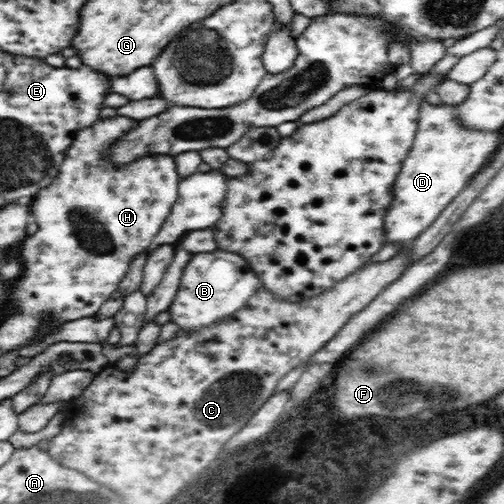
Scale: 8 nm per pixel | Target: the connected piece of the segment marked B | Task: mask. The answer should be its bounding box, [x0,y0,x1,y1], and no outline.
[167,249,262,332]

